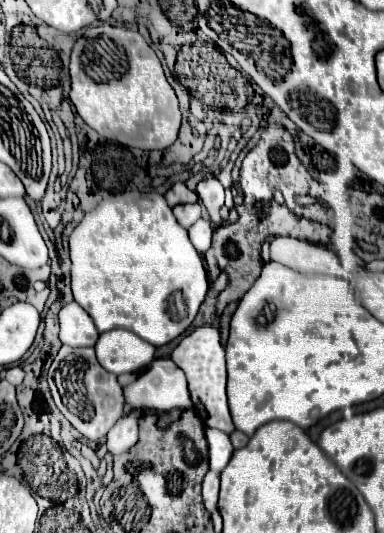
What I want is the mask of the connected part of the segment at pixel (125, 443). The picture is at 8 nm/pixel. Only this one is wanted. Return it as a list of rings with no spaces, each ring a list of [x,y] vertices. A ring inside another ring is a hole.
[[[130,410],[124,418],[120,418],[114,428],[110,428],[108,432],[108,452],[110,454],[122,454],[126,450],[130,450],[136,442],[138,442],[138,420],[144,412],[140,410]]]

